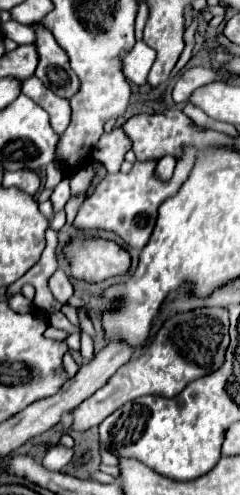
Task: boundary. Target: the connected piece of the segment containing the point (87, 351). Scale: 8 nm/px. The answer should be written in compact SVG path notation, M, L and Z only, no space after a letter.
M81 331L81 354L85 361L89 361L94 356L93 339L84 331Z

